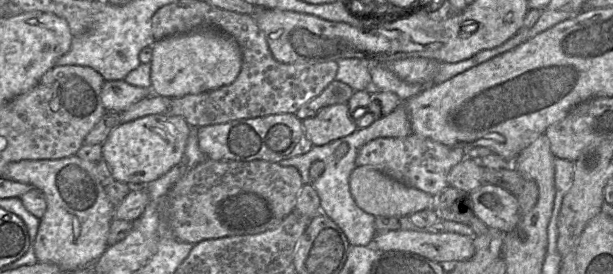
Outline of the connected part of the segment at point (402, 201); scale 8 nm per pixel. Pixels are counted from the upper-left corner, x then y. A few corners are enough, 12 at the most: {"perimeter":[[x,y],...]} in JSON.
{"perimeter":[[371,166],[349,179],[356,204],[373,216],[409,216],[433,195]]}

